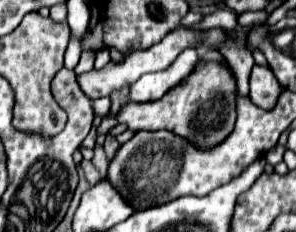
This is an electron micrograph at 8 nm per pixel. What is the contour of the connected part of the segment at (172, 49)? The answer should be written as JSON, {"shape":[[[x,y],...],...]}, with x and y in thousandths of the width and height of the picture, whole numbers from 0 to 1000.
{"shape":[[[608,112],[608,121],[581,129],[568,155],[554,155],[547,181],[520,190],[514,207],[500,207],[500,216],[459,216],[459,224],[446,224],[446,233],[426,233],[412,276],[372,267],[372,276],[358,276],[345,302],[311,302],[311,310],[270,319],[257,345],[264,345],[264,362],[270,362],[270,388],[277,388],[304,431],[324,431],[324,422],[365,414],[365,405],[372,405],[378,388],[392,388],[392,379],[405,388],[405,379],[426,371],[426,362],[453,362],[453,353],[459,353],[480,319],[493,319],[493,310],[534,310],[534,302],[568,293],[568,284],[588,267],[588,250],[595,250],[622,207],[635,207],[635,198],[642,198],[642,207],[682,207],[682,198],[723,207],[723,198],[750,190],[757,164],[764,164],[757,147],[764,147],[764,138],[743,129],[743,121],[709,129],[709,138],[655,138],[655,129],[635,129],[635,121]]]}

